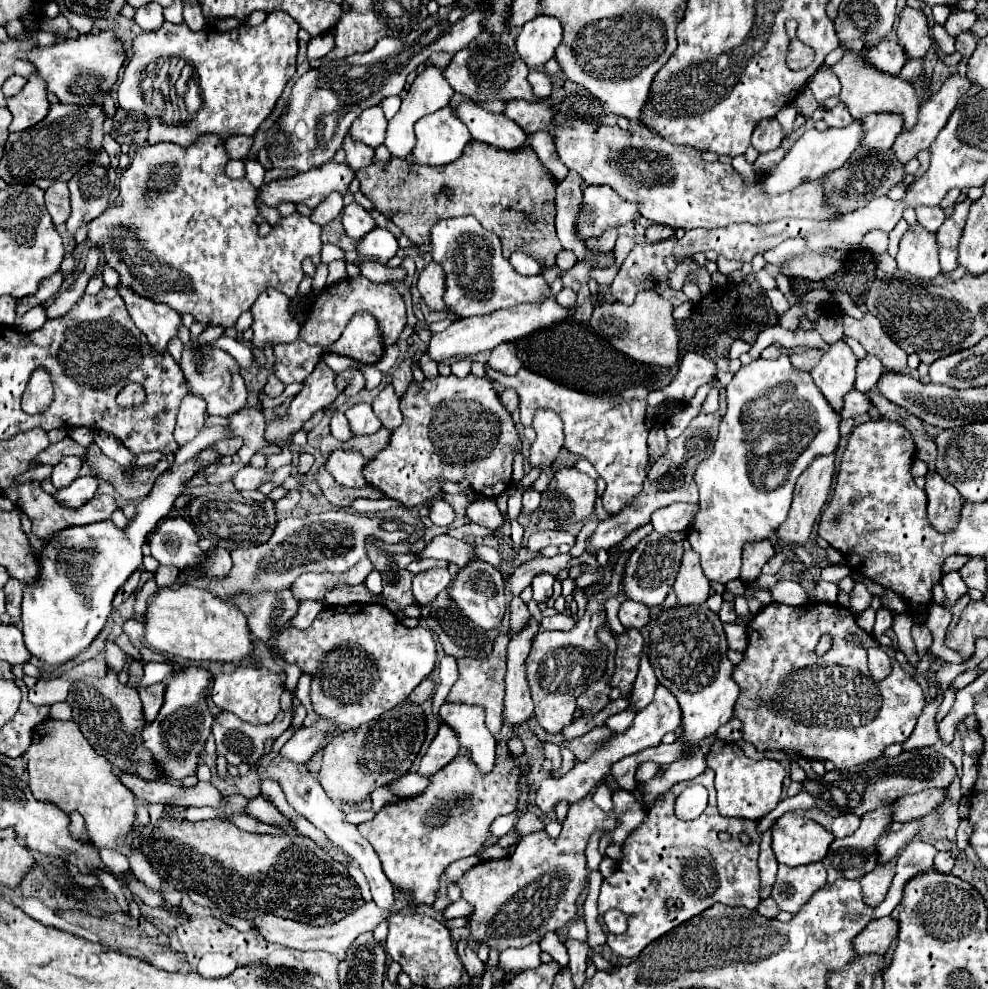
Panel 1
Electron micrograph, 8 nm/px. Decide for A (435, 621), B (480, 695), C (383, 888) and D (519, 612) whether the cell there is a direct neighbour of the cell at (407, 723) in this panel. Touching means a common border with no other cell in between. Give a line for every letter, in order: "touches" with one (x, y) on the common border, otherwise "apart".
A: apart
B: apart
C: touches (333, 800)
D: apart

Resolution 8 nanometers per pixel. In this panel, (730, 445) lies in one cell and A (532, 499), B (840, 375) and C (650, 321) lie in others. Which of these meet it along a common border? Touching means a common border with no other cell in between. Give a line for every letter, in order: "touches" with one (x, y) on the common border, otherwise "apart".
A: apart
B: touches (822, 393)
C: apart

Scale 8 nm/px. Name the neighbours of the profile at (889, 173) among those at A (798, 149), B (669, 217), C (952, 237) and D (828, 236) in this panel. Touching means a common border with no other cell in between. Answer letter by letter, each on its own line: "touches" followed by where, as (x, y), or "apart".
A: touches (845, 162)
B: touches (826, 197)
C: apart
D: touches (862, 205)

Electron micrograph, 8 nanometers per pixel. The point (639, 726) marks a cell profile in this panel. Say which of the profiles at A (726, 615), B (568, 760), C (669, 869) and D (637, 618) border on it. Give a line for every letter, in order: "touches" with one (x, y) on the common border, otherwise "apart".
A: apart
B: touches (567, 772)
C: apart
D: apart

